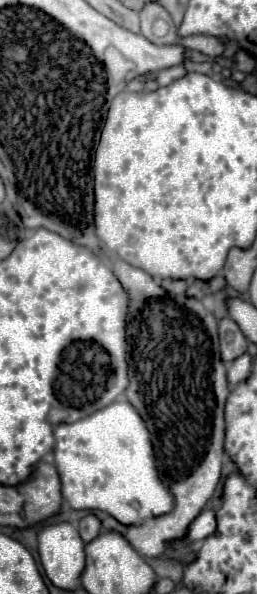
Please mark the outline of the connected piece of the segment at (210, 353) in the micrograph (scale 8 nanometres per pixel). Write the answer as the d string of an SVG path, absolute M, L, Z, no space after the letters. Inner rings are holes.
M115 260L113 270L129 294L129 314L127 314L127 362L129 362L129 386L125 390L127 400L145 420L151 442L155 448L155 460L161 474L161 480L169 486L175 496L175 508L157 518L147 518L141 524L123 526L115 518L107 516L103 520L105 530L115 530L131 542L131 546L141 556L161 556L165 544L183 538L191 520L201 512L207 500L213 496L215 486L221 478L221 460L223 460L223 438L225 438L225 402L229 396L227 370L219 358L219 340L217 340L217 320L209 310L203 308L201 300L189 296L171 296L167 294L147 272Z

